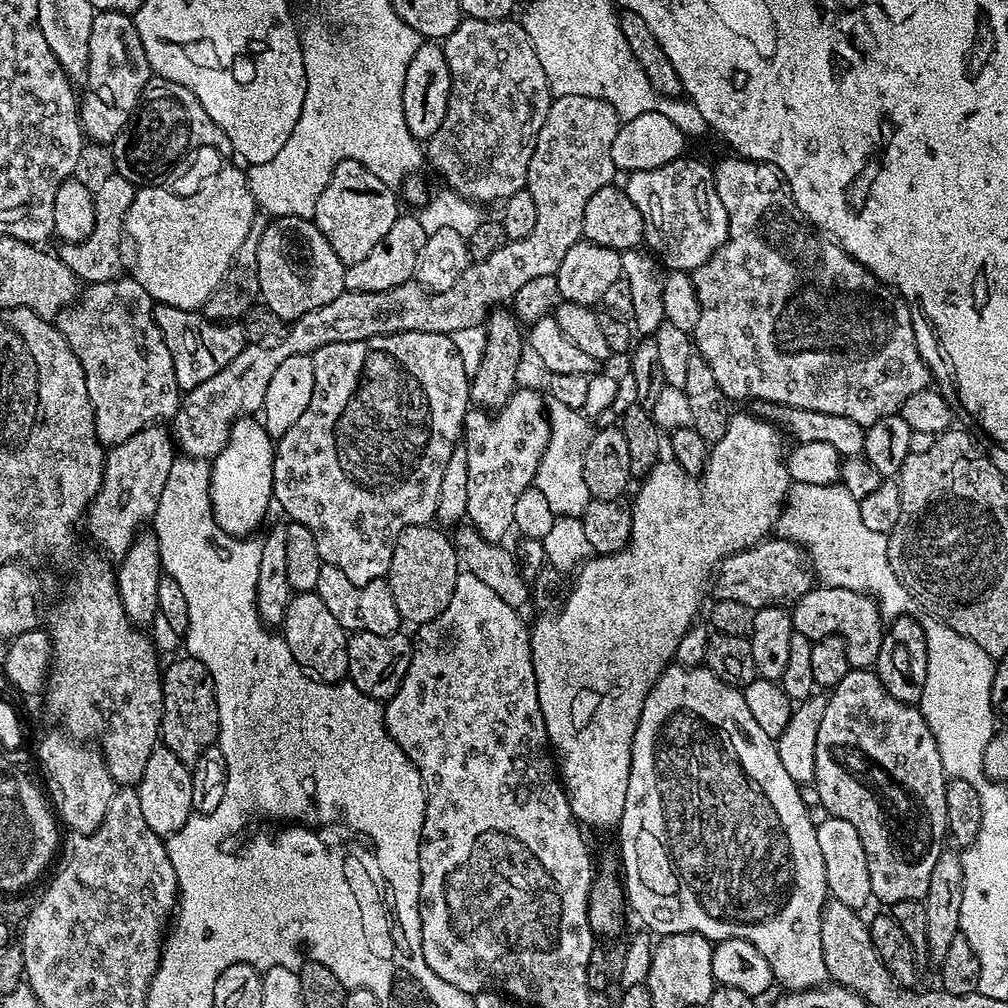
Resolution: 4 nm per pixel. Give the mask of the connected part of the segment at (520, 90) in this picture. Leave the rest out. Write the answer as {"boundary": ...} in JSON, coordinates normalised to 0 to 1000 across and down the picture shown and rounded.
{"boundary":[[[460,18],[450,34],[438,41],[438,47],[446,65],[448,84],[442,117],[438,117],[438,125],[435,125],[433,132],[423,140],[423,159],[444,182],[443,186],[461,198],[498,200],[506,192],[522,186],[526,157],[534,141],[534,129],[538,129],[538,121],[542,121],[542,113],[550,98],[538,63],[531,53],[530,42],[511,19]]]}

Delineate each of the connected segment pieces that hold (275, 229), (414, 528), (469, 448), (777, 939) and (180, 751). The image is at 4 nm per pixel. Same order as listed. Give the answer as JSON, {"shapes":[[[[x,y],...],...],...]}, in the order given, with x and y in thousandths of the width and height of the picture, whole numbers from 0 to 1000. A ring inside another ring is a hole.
{"shapes":[[[[275,214],[263,221],[262,231],[256,240],[256,284],[261,305],[272,308],[276,315],[289,319],[300,315],[300,312],[308,312],[308,308],[315,308],[315,304],[323,304],[323,300],[331,300],[335,292],[342,290],[342,262],[331,252],[327,240],[315,228],[310,218],[295,214]]],[[[408,520],[396,528],[389,543],[387,565],[383,572],[398,616],[416,621],[438,609],[450,589],[456,568],[452,544],[447,533],[429,520]]],[[[513,384],[505,397],[497,405],[487,409],[484,407],[465,407],[460,416],[458,443],[462,446],[463,459],[463,493],[462,516],[467,523],[474,526],[479,536],[499,537],[503,528],[509,527],[510,501],[514,498],[514,490],[518,486],[529,483],[532,475],[534,458],[544,441],[548,428],[544,425],[542,397],[528,385]]],[[[674,657],[664,658],[659,664],[659,667],[656,668],[655,672],[649,677],[649,681],[637,700],[633,724],[629,728],[629,736],[627,737],[627,763],[625,764],[625,780],[621,780],[621,804],[617,808],[613,818],[613,826],[615,825],[615,845],[613,844],[613,853],[617,858],[617,876],[622,900],[626,902],[626,904],[628,901],[628,903],[631,904],[632,911],[640,917],[641,920],[639,921],[652,930],[691,925],[707,935],[723,933],[724,931],[732,931],[733,933],[744,935],[748,938],[748,942],[752,942],[752,946],[756,946],[756,950],[760,950],[760,954],[764,954],[767,973],[769,973],[771,977],[775,976],[775,981],[797,982],[799,980],[809,980],[816,977],[818,973],[821,972],[819,950],[815,950],[815,903],[817,902],[818,895],[823,891],[821,888],[821,876],[819,875],[819,855],[815,855],[815,839],[812,839],[810,817],[808,813],[802,811],[802,802],[798,799],[798,794],[794,791],[794,786],[796,786],[795,779],[790,778],[788,772],[784,772],[784,768],[780,768],[780,760],[776,760],[774,749],[770,743],[770,734],[764,728],[760,728],[760,724],[756,724],[756,720],[752,720],[748,708],[744,708],[744,704],[740,701],[740,692],[733,682],[722,679],[719,675],[714,675],[700,661],[680,661]]],[[[186,649],[180,651],[180,655],[173,656],[168,663],[166,660],[161,667],[163,703],[159,717],[159,734],[162,741],[173,744],[173,748],[177,748],[177,752],[182,758],[189,760],[202,745],[215,737],[218,728],[218,713],[216,712],[214,682],[208,665],[204,665],[204,661],[200,661],[200,657],[196,657],[191,651]]]]}

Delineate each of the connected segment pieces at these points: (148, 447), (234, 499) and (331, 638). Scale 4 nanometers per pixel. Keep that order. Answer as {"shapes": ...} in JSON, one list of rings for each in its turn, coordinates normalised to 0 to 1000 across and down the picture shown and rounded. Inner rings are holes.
{"shapes":[[[[163,423],[137,427],[137,431],[106,445],[101,480],[97,490],[88,498],[85,509],[87,528],[104,553],[115,558],[122,556],[135,529],[154,512],[157,494],[161,494],[165,473],[169,470],[169,462],[176,454],[171,430]]],[[[239,413],[233,417],[226,432],[224,442],[210,453],[210,473],[206,493],[210,509],[220,526],[229,532],[246,534],[262,516],[266,499],[271,499],[270,454],[272,434],[262,426],[261,420],[250,413]]],[[[313,586],[295,587],[284,601],[280,630],[288,649],[300,661],[307,671],[321,679],[336,679],[345,669],[345,633],[346,628],[327,609],[327,604]]]]}

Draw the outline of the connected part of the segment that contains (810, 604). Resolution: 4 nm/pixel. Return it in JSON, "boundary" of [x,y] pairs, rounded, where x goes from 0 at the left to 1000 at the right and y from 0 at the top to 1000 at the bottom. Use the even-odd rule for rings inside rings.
{"boundary":[[[808,581],[796,594],[784,603],[786,622],[804,636],[820,631],[834,631],[839,637],[839,649],[845,663],[864,664],[871,653],[875,633],[879,626],[878,616],[873,609],[873,601],[859,587],[839,583]]]}

